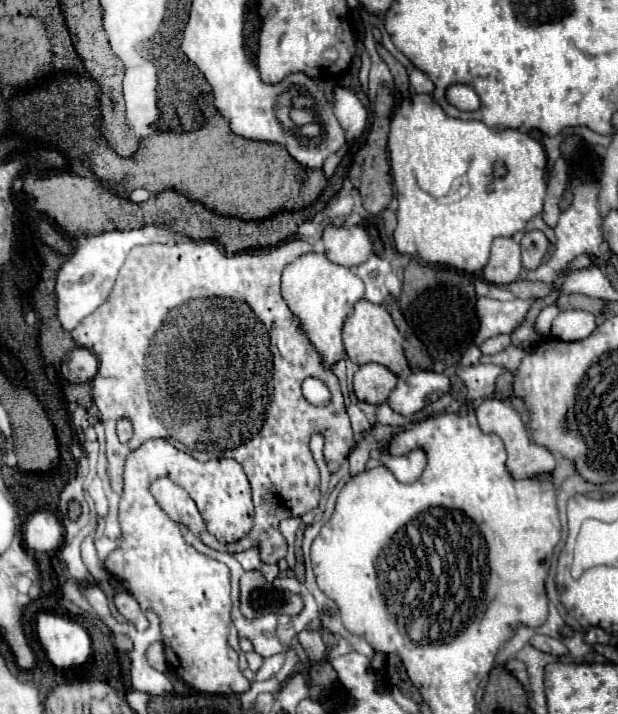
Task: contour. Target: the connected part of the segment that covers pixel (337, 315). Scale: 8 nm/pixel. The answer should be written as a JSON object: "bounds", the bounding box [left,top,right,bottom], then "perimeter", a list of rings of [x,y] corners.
{"bounds":[281,252,363,364],"perimeter":[[[311,252],[299,256],[283,270],[281,292],[291,314],[301,322],[301,328],[309,338],[311,346],[321,354],[323,364],[337,364],[345,352],[341,342],[341,328],[347,314],[351,314],[353,304],[363,298],[363,282],[349,268],[329,262],[325,254]]]}

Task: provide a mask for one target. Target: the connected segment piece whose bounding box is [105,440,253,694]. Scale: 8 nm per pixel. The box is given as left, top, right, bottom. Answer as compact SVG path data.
M149 440L125 462L125 488L119 502L123 536L105 560L105 568L123 582L143 610L153 610L159 616L167 668L175 676L201 692L243 694L251 682L241 674L237 652L227 642L231 624L229 568L187 544L179 524L157 506L149 486L161 476L169 476L189 492L207 530L219 542L237 542L249 534L253 526L251 488L237 460L219 458L201 464L167 440Z

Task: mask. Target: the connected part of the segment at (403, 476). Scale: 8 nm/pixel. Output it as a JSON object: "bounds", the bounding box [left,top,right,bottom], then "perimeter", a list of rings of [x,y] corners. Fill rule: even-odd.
{"bounds":[377,448,427,482],"perimeter":[[[421,448],[411,450],[407,456],[397,456],[397,458],[387,452],[381,452],[377,454],[377,458],[395,474],[399,482],[415,482],[427,464],[425,450]]]}

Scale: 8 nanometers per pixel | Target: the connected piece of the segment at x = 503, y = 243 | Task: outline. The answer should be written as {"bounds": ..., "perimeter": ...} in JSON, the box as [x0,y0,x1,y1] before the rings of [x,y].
{"bounds":[483,238,521,284],"perimeter":[[[495,238],[491,246],[491,258],[483,268],[483,278],[493,284],[515,282],[521,274],[521,252],[513,238]]]}

